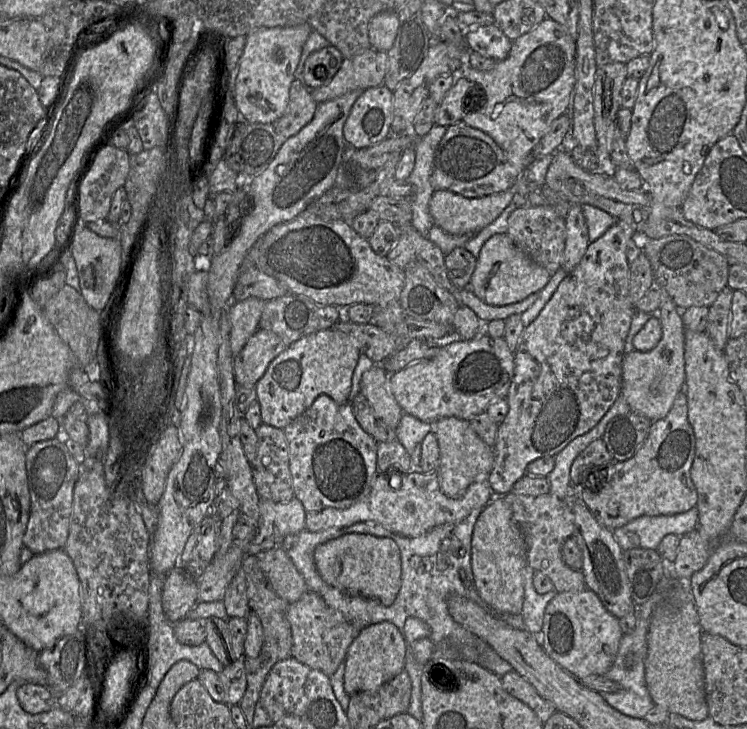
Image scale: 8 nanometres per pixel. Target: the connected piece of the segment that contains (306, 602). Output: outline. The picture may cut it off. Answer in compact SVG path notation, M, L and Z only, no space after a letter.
M310 591L298 601L289 604L287 619L291 626L293 641L291 658L329 677L345 660L350 645L359 635L357 628L338 611L329 607L323 598Z

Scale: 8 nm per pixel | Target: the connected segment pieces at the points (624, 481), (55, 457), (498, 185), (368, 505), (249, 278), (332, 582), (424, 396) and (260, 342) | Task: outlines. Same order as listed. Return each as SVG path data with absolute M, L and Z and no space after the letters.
M683 390L676 396L672 408L670 409L668 414L663 419L652 422L652 425L649 429L646 439L644 440L641 447L637 450L635 455L624 462L614 462L615 468L612 480L608 481L606 485L603 487L603 489L598 493L593 493L585 488L579 488L578 499L588 508L588 510L592 513L592 515L601 525L612 531L616 528L626 525L630 521L640 516L675 515L687 512L690 509L697 507L697 500L698 500L698 494L690 476L690 469L692 466L692 462L694 460L694 455L695 455L695 435L688 421L687 396Z
M64 437L36 442L28 447L25 456L27 483L30 495L30 515L23 536L23 546L34 555L63 549L68 538L72 513L73 489L80 475L80 465L64 445Z
M463 120L447 127L438 143L430 183L435 191L451 191L465 198L481 198L509 190L519 171L510 163L505 152L485 132L473 128Z
M412 469L406 473L378 472L367 497L345 509L325 508L317 512L306 512L305 527L310 532L319 532L372 521L392 533L416 538L436 526L458 522L475 509L483 509L494 496L486 479L473 482L460 497L452 498L440 490L436 472L422 473Z
M256 266L240 273L233 289L233 301L256 297L268 301L288 293L288 290L275 277Z
M348 534L318 545L313 556L318 573L328 585L343 592L375 599L384 606L392 605L396 599L401 586L401 559L393 540L366 534Z
M483 331L480 335L470 340L458 339L456 341L442 341L439 349L431 357L424 357L419 360L413 360L400 371L389 374L391 390L404 413L413 415L421 421L432 423L444 417L457 417L463 420L470 420L474 416L485 412L487 407L492 402L506 398L514 374L514 353L509 350L503 337L491 338Z
M258 329L243 349L234 356L233 369L236 385L255 386L270 362L286 348L276 333Z

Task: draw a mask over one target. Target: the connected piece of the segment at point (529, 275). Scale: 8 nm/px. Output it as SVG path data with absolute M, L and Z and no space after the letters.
M507 233L495 234L481 248L469 288L483 302L493 306L505 306L539 293L550 277L550 273L521 250Z

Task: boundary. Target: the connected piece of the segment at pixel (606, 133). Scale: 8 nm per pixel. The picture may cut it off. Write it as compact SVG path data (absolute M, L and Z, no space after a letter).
M609 63L597 67L593 87L594 126L598 144L600 171L614 176L610 159L616 129L617 112L621 106L621 90L627 79L626 64Z

